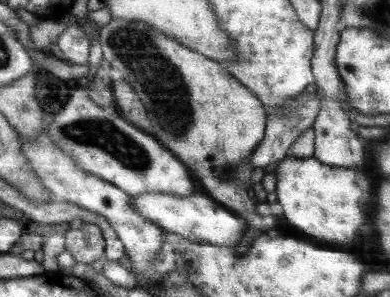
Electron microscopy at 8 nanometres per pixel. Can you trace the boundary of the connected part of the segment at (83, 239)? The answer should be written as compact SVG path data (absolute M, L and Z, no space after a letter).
M78 223L66 232L66 249L77 263L91 266L105 256L105 236L95 224Z

